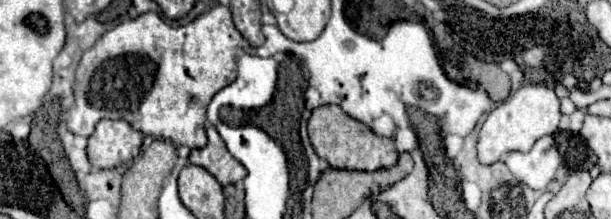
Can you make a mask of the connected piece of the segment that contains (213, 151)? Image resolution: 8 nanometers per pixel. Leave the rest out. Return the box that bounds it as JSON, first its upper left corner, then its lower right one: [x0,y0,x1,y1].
[190,124,246,186]

